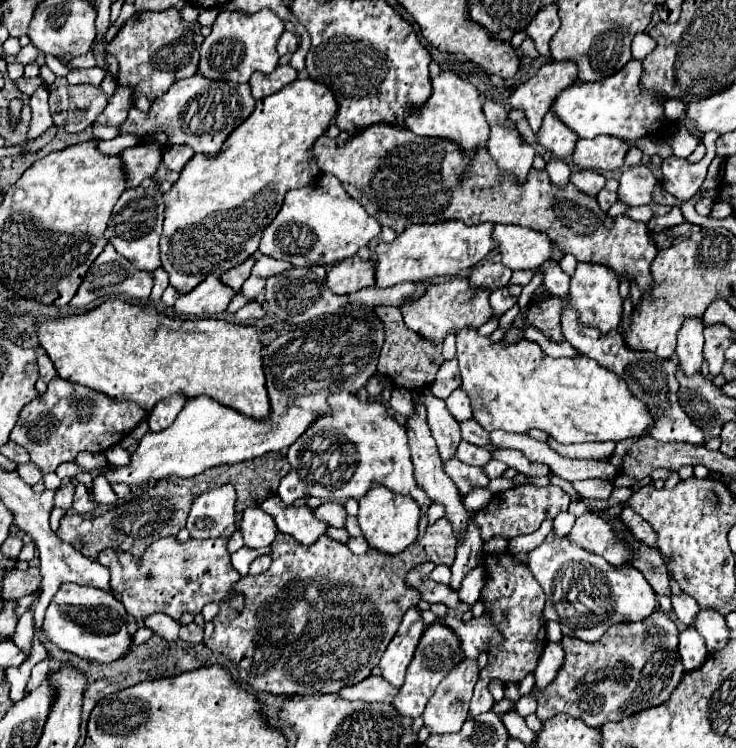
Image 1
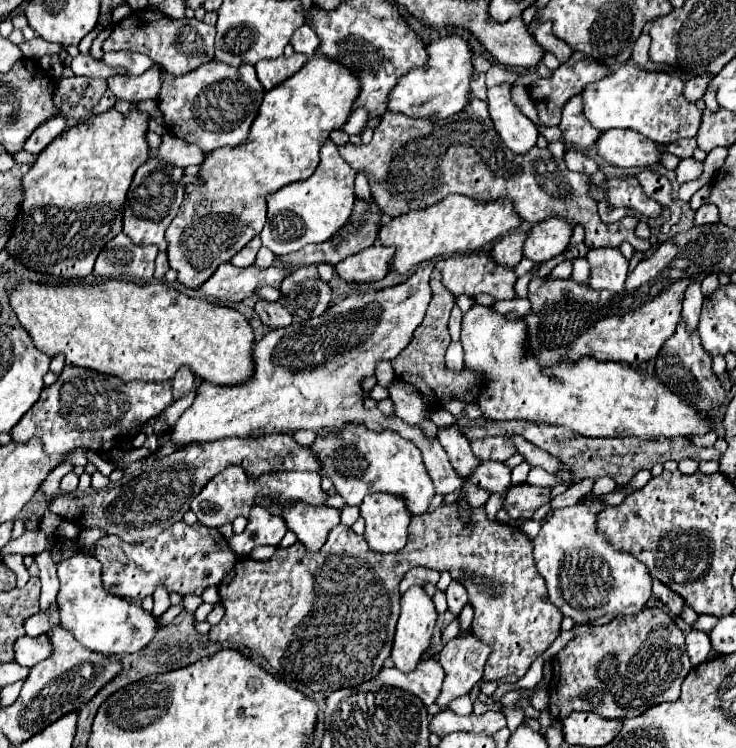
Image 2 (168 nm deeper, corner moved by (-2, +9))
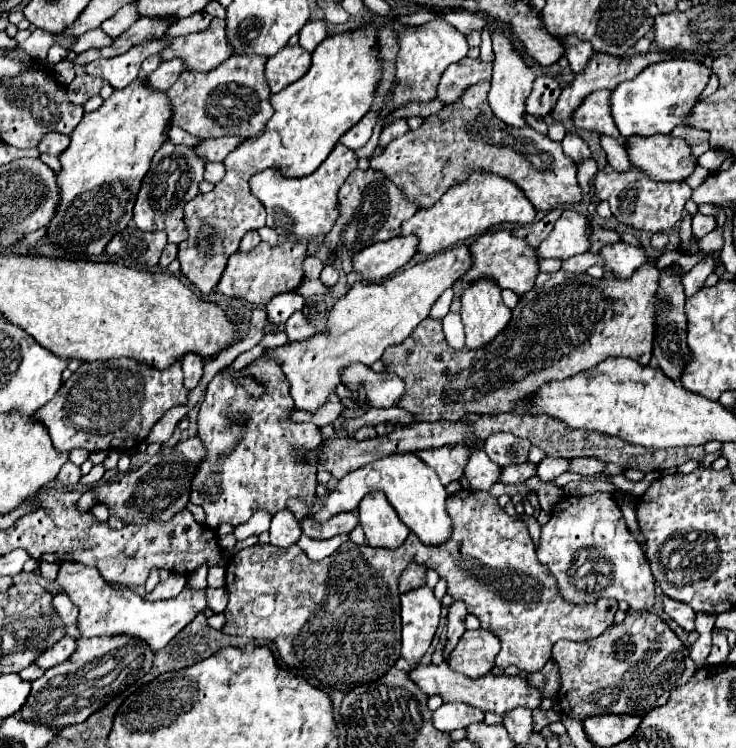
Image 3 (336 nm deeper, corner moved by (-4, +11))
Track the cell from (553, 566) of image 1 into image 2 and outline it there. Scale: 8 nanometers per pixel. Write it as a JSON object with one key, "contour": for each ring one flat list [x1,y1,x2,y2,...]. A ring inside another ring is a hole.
{"contour":[[569,506,563,510,555,510,553,516,543,524,541,532,533,538,535,546,535,564,539,574,547,582,549,600,561,610,563,616,569,616,575,620,575,624,589,624,591,620,603,618,603,616,633,616,643,610,651,596,651,576,637,558,625,552,617,552,595,532,595,514,601,508,589,508,589,506]]}

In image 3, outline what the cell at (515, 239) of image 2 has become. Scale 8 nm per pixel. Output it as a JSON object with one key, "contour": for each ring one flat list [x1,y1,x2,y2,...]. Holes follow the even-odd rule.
{"contour":[[555,208,555,210,547,212,543,220,533,222,533,224,529,224,529,226,519,226,519,228,515,228,513,234,515,234,517,238,525,238,533,248,537,248,537,246,551,234,551,230,553,230,553,226,555,226,555,222,557,222,557,218,559,218,561,214,563,214,563,208]]}

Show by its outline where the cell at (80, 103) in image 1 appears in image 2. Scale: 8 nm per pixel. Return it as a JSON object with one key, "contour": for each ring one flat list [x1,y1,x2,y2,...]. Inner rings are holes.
{"contour":[[63,76,59,78,53,94,55,106,65,118,87,120,93,106,103,98,107,90,107,80,85,78,85,76]]}

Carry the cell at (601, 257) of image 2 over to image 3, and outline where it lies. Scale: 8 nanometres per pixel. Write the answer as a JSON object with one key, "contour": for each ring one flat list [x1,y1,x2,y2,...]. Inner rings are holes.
{"contour":[[619,240,615,244,607,244,599,254,605,260,605,270,623,280,629,278,635,272,635,268,649,262,649,256,643,250,643,246,627,244,623,240]]}

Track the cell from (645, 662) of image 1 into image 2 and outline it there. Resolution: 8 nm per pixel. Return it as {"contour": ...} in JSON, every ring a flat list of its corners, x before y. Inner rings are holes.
{"contour":[[645,608,633,618,613,618,603,626,573,626,573,640,553,658,553,680,549,684,549,712,555,720,575,710,593,712,603,718,633,718,647,708,679,698,681,684,693,668,685,652,685,636,675,620,661,608]]}

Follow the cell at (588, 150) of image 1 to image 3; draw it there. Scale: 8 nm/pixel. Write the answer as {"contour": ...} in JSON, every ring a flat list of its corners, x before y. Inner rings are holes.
{"contour":[[633,136,627,140,627,154,631,164,661,182,683,182,697,166,697,158,685,140,673,136,651,136,647,140]]}

